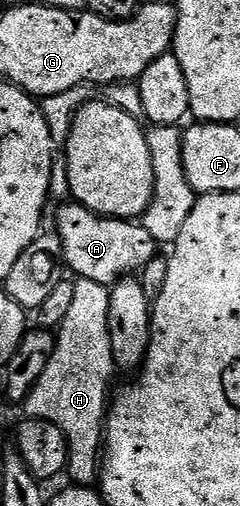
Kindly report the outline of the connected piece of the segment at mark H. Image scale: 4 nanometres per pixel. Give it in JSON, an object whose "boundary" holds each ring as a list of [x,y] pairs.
{"boundary":[[[77,279],[74,283],[74,303],[55,333],[56,349],[42,370],[42,378],[30,390],[22,405],[33,420],[49,420],[58,426],[67,440],[67,476],[78,484],[92,485],[99,475],[103,431],[110,391],[108,383],[114,373],[108,311],[109,289],[98,282]]]}

